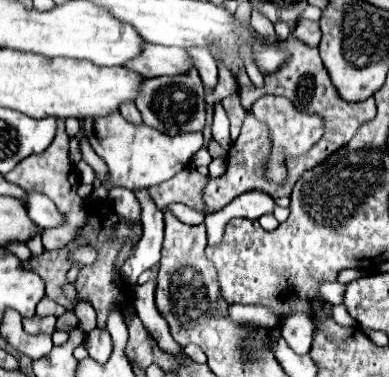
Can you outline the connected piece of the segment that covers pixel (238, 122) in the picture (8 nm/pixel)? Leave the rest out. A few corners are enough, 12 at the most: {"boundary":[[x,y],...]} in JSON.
{"boundary":[[240,93],[222,99],[230,119],[230,136],[234,142],[240,134],[244,107]]}

